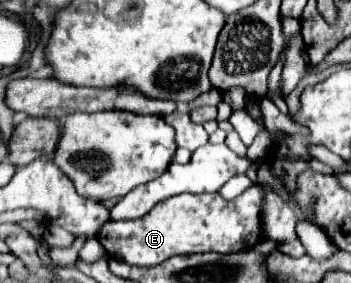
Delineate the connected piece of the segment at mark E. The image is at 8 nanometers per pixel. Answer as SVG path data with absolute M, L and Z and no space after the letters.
M259 185L249 187L243 195L239 195L233 201L225 201L219 193L173 195L171 199L159 201L147 215L139 219L107 221L97 233L97 239L111 257L131 265L145 265L145 267L159 265L173 255L193 255L193 253L205 253L205 251L215 251L215 253L247 251L259 241L259 235L261 235L261 219L259 219L261 201L263 201L263 189Z

